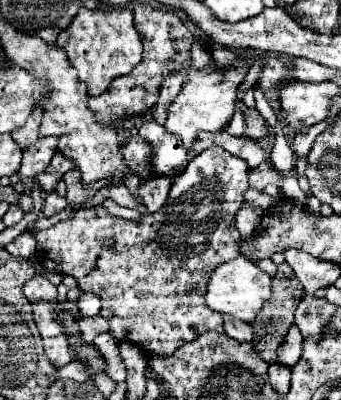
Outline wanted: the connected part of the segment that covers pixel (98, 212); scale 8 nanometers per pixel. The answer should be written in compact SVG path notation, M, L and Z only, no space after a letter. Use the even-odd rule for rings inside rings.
M212 146L200 152L186 170L174 178L172 190L164 204L164 210L146 214L140 220L124 220L110 216L100 204L94 208L74 210L66 220L50 226L48 230L34 232L36 254L34 258L50 272L68 274L76 278L78 286L96 294L102 300L100 316L110 324L112 338L120 342L132 342L146 352L158 356L172 356L180 344L192 342L202 332L224 332L220 312L212 312L204 304L204 292L208 276L218 264L230 262L240 256L240 232L236 228L236 212L244 204L244 192L248 188L248 166L242 158L232 156L224 148Z

